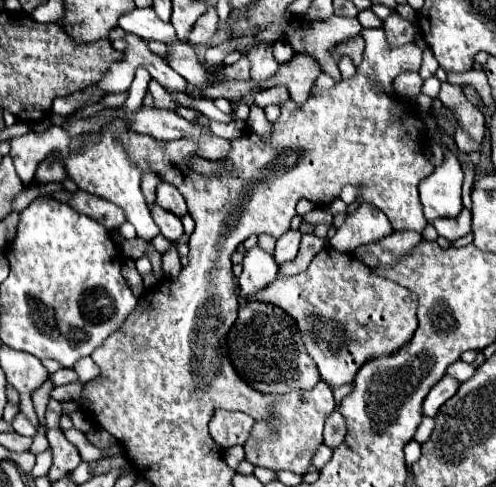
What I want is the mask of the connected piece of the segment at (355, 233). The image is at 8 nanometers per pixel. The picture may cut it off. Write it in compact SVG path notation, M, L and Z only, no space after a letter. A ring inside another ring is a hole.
M363 203L353 215L347 215L347 221L337 229L335 237L329 241L333 249L343 253L353 253L359 245L377 243L385 235L391 235L393 227L387 221L385 213Z

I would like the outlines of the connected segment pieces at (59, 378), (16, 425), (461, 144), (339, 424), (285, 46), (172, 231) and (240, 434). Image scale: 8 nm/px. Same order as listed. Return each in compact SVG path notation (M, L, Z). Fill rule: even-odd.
M59 369L57 373L49 375L51 381L55 385L67 385L67 383L73 383L73 381L79 381L79 375L75 373L75 369Z
M19 411L13 419L13 429L19 433L19 435L27 435L27 437L33 437L35 435L35 427L33 423Z
M458 124L456 126L454 139L459 151L461 152L471 153L480 150L479 144L473 141L473 139L471 139Z
M335 407L335 411L327 417L327 423L325 423L325 433L323 433L323 441L325 445L329 445L331 449L339 447L339 443L343 443L347 431L345 431L345 419L339 411L339 407Z
M278 41L275 43L273 45L273 53L280 64L286 63L294 55L294 51L287 41Z
M155 204L149 206L151 215L153 215L153 221L159 225L161 229L161 235L167 237L169 241L177 241L181 235L183 235L183 225L181 225L181 219L177 215L171 215L169 211L161 208Z
M217 409L209 421L209 433L221 449L227 449L245 443L253 425L255 419L251 415L229 415L227 411Z

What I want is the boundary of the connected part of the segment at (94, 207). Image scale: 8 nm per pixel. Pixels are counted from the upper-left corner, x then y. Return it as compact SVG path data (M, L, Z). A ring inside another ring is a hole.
M75 191L73 197L69 199L69 205L93 219L97 219L99 223L103 223L109 231L117 229L117 223L125 223L125 213L113 205L107 199L101 199L97 195L85 193L85 191Z

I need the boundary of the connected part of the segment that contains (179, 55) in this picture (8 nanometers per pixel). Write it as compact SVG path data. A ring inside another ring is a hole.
M173 43L167 45L167 57L165 61L187 79L187 83L191 85L201 85L201 83L211 83L215 81L219 75L213 71L207 71L207 67L197 59L195 47L189 43Z

